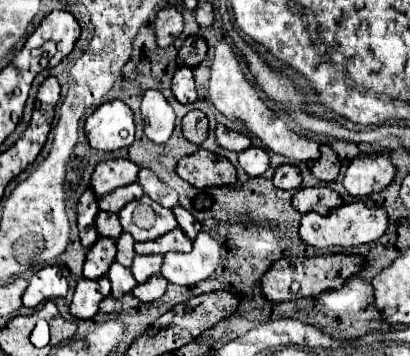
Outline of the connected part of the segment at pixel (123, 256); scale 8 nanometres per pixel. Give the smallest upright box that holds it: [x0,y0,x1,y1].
[117,233,135,267]

